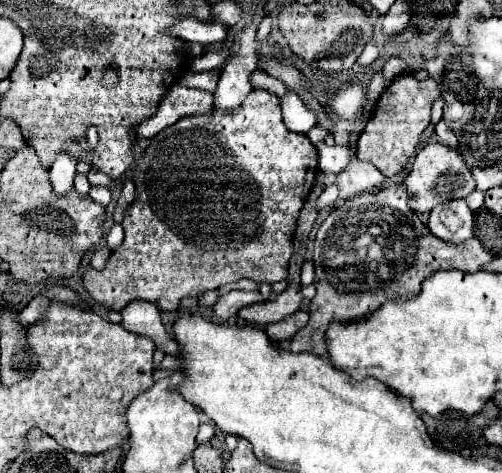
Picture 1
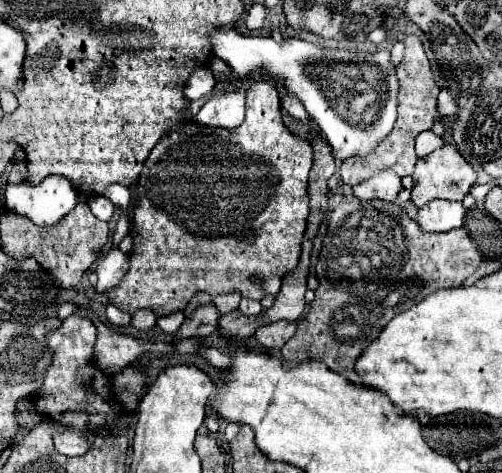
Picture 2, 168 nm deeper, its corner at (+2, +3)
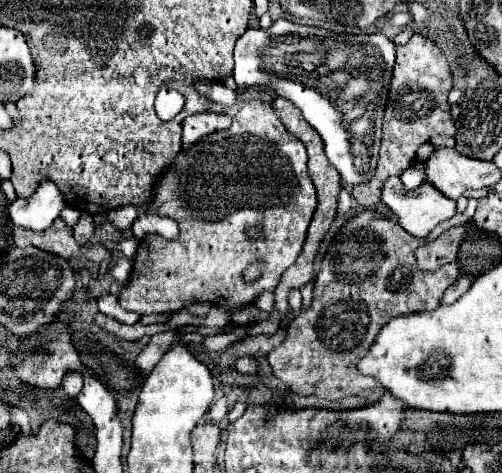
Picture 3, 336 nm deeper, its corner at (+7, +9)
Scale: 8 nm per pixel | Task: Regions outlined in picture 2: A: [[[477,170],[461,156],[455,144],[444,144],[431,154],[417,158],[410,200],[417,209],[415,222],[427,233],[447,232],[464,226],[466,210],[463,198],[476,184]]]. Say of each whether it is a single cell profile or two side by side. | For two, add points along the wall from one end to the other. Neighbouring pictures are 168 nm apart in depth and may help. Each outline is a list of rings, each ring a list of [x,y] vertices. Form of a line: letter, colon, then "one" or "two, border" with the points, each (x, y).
A: two, border (462, 202), (460, 200), (435, 198), (423, 206), (417, 207)

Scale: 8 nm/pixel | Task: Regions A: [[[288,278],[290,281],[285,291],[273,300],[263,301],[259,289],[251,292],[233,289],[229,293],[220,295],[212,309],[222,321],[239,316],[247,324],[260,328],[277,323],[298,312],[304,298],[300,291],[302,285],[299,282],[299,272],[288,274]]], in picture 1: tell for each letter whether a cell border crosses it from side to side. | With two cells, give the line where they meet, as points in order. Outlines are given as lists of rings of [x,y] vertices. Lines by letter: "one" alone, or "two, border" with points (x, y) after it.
A: two, border (262, 301), (244, 306), (237, 315)

